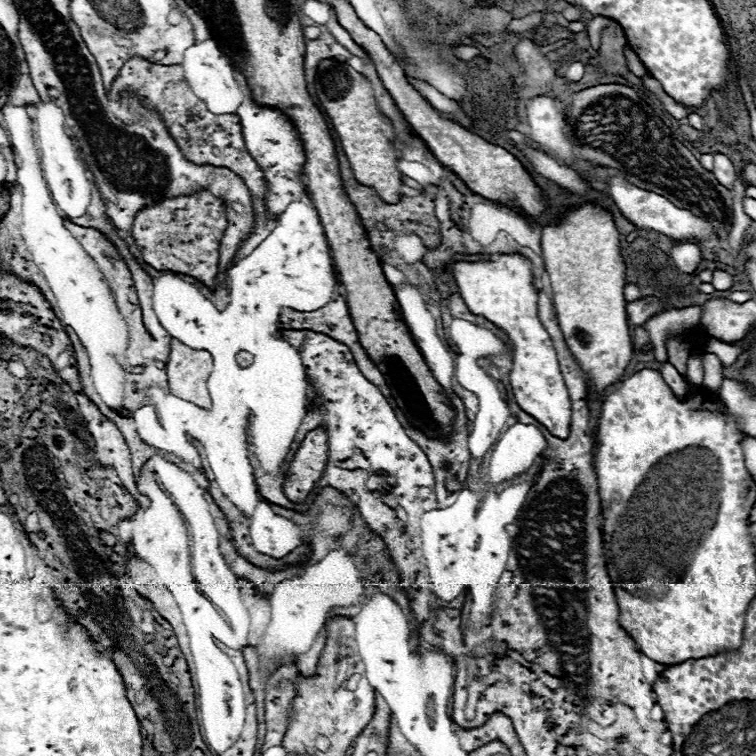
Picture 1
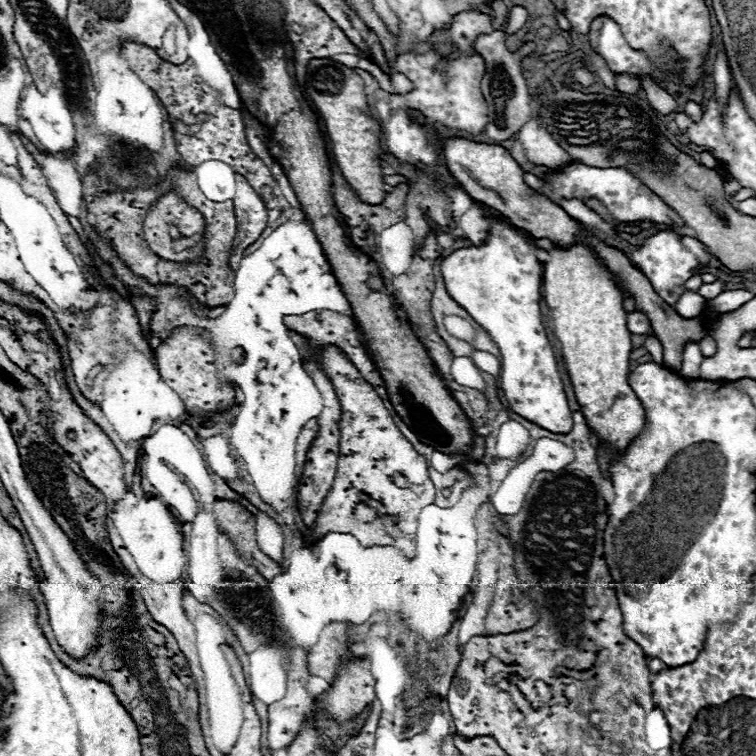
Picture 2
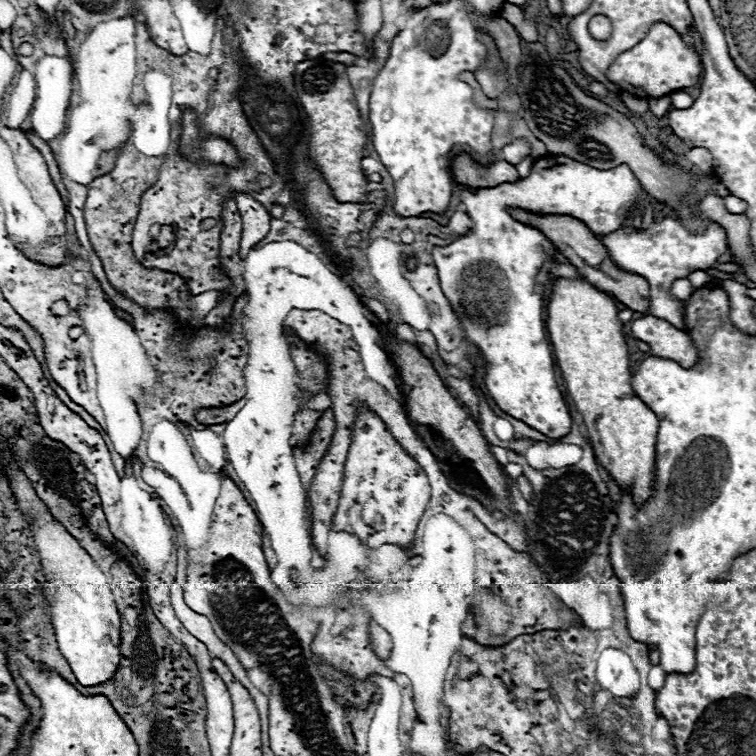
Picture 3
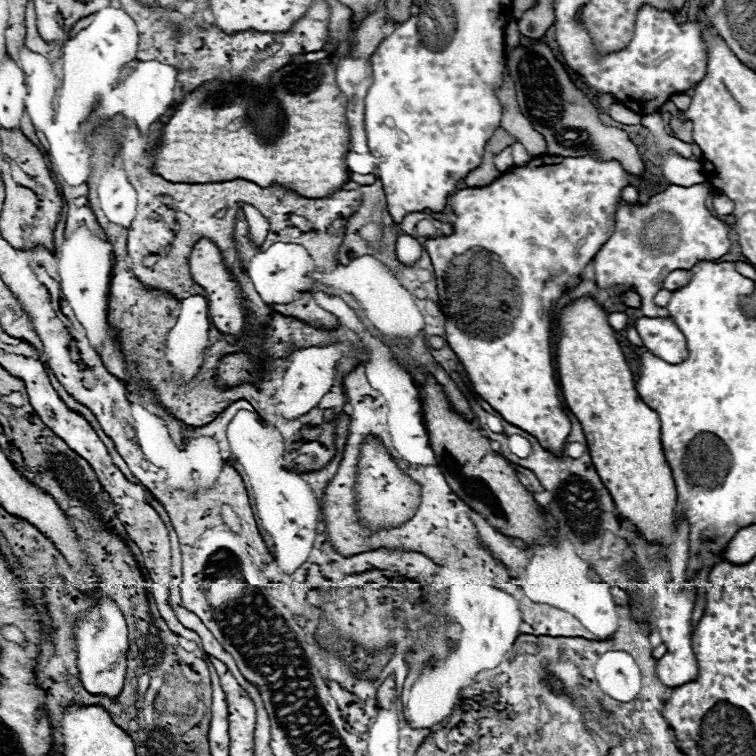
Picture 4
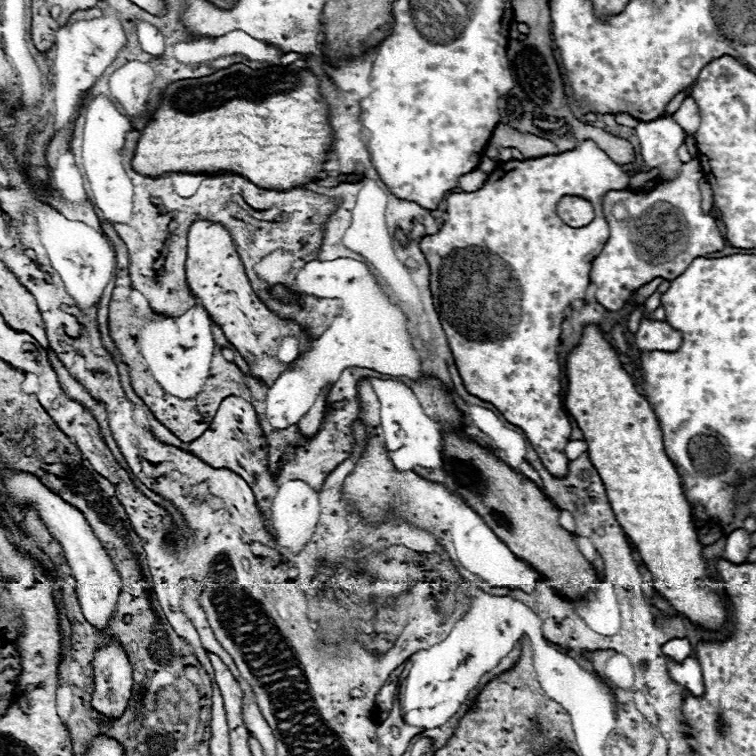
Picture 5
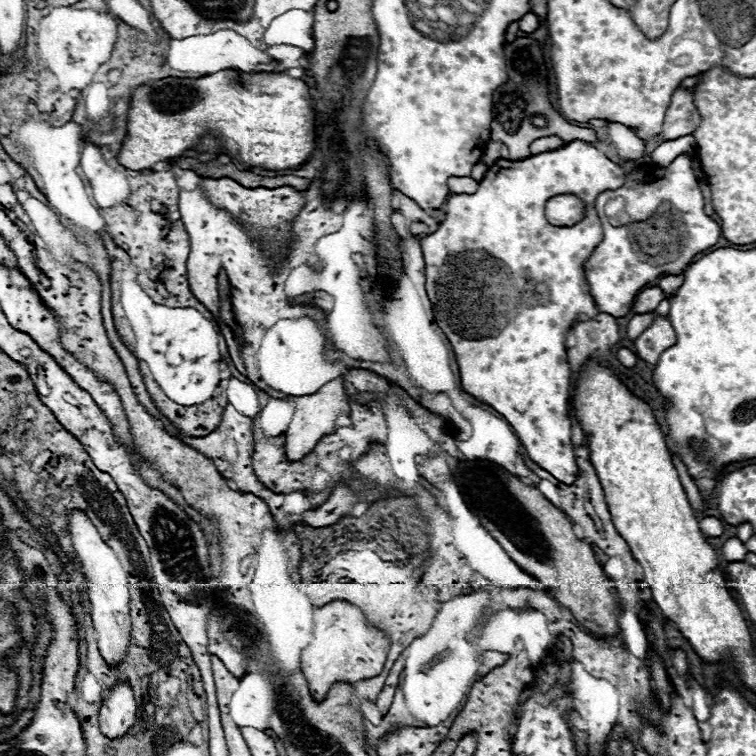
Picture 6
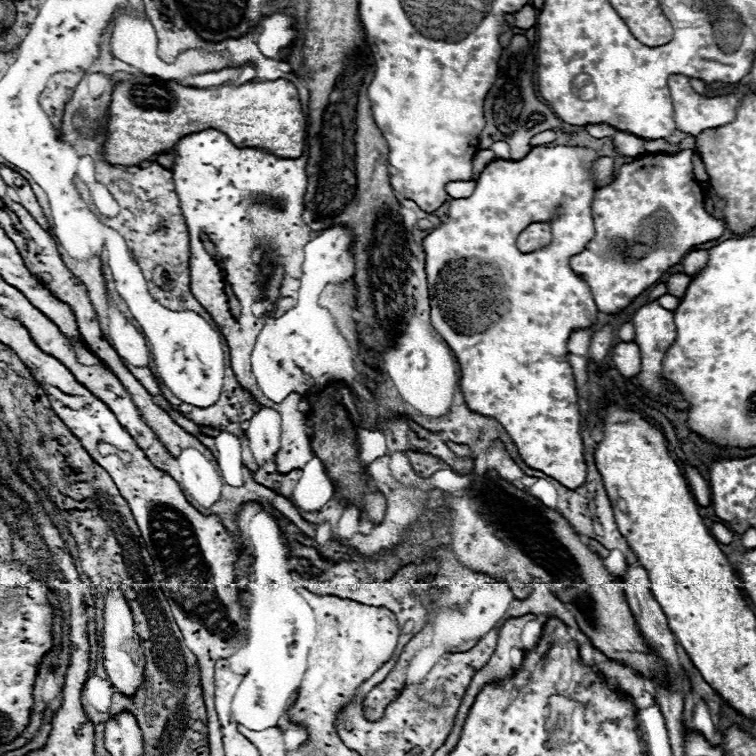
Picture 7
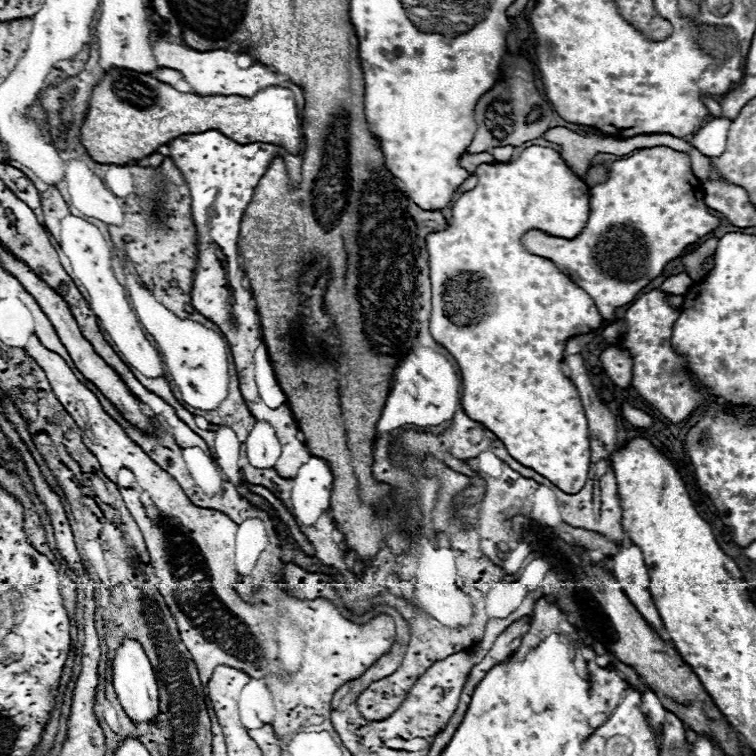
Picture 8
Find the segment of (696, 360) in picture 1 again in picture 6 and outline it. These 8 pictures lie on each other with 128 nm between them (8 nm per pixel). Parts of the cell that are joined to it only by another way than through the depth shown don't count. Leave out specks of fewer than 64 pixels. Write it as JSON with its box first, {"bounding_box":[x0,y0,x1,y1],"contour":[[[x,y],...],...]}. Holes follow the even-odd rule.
{"bounding_box":[634,316,676,364],"contour":[[[654,316],[654,324],[650,328],[646,328],[636,340],[634,340],[634,348],[636,354],[648,362],[648,364],[656,364],[658,356],[676,344],[676,332],[672,328],[672,324],[668,322],[668,318],[660,318]]]}

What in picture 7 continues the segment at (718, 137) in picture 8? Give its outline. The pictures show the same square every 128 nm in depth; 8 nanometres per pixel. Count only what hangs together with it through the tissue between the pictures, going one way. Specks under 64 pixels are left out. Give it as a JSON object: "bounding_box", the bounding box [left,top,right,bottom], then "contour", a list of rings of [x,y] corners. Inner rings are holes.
{"bounding_box":[518,148,726,314],"contour":[[[698,148],[696,151],[684,150],[680,154],[644,154],[634,162],[624,164],[612,184],[596,190],[594,242],[590,242],[584,252],[572,256],[570,266],[580,274],[582,280],[588,282],[600,312],[614,314],[624,310],[638,294],[642,294],[670,266],[676,264],[676,254],[680,262],[696,246],[722,236],[726,228],[724,222],[712,218],[704,210],[704,192],[693,174],[692,155],[695,153],[698,153]],[[660,208],[676,222],[676,242],[654,248],[652,252],[638,254],[634,250],[634,240],[640,232],[640,222]],[[536,222],[536,224],[528,226],[528,228],[520,234],[520,238],[518,238],[518,248],[520,248],[522,252],[532,252],[532,250],[544,248],[550,240],[552,240],[550,224],[548,224],[548,222]]]}

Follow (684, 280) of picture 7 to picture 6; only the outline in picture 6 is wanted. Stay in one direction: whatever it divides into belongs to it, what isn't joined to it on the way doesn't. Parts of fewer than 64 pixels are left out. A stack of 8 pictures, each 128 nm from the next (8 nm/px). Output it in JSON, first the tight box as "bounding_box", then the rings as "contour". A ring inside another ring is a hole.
{"bounding_box":[652,274,684,296],"contour":[[[680,274],[680,276],[664,276],[664,278],[660,278],[660,280],[652,282],[652,284],[660,286],[660,288],[664,290],[664,294],[666,294],[666,296],[670,296],[670,294],[672,294],[672,290],[676,290],[682,282],[684,282],[684,276]]]}

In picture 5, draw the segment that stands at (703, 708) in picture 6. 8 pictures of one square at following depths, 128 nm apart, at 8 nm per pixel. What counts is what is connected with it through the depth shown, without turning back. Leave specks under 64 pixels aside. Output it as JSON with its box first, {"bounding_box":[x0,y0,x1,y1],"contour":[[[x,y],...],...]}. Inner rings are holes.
{"bounding_box":[666,656,704,696],"contour":[[[688,656],[682,662],[674,662],[668,658],[666,664],[668,664],[668,676],[672,678],[672,682],[684,686],[686,690],[690,690],[696,696],[700,696],[704,692],[702,668],[700,668],[700,662],[696,658]]]}

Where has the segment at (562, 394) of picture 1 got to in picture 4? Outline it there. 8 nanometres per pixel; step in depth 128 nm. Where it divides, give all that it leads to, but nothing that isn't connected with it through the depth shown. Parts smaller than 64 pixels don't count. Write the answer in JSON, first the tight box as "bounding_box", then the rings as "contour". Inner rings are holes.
{"bounding_box":[424,154,630,456],"contour":[[[540,154],[524,168],[506,170],[490,186],[464,188],[452,194],[448,204],[456,214],[454,234],[430,238],[424,244],[434,264],[438,298],[448,320],[446,340],[464,364],[474,384],[474,392],[498,410],[506,422],[536,436],[542,448],[556,456],[564,450],[564,442],[570,434],[570,418],[560,402],[560,386],[556,382],[550,344],[552,332],[548,328],[552,320],[548,318],[552,318],[554,304],[564,294],[568,280],[572,281],[572,276],[582,276],[586,264],[612,236],[616,224],[614,214],[622,190],[628,184],[630,174],[616,160],[600,162],[590,156],[566,158]]]}

